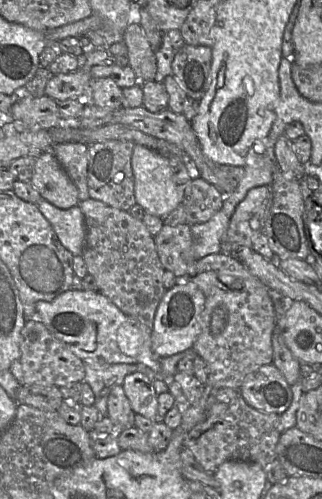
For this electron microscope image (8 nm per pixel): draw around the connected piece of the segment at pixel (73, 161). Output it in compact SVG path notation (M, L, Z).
M65 142L57 144L51 150L77 186L80 202L90 198L87 184L88 148L85 143Z

